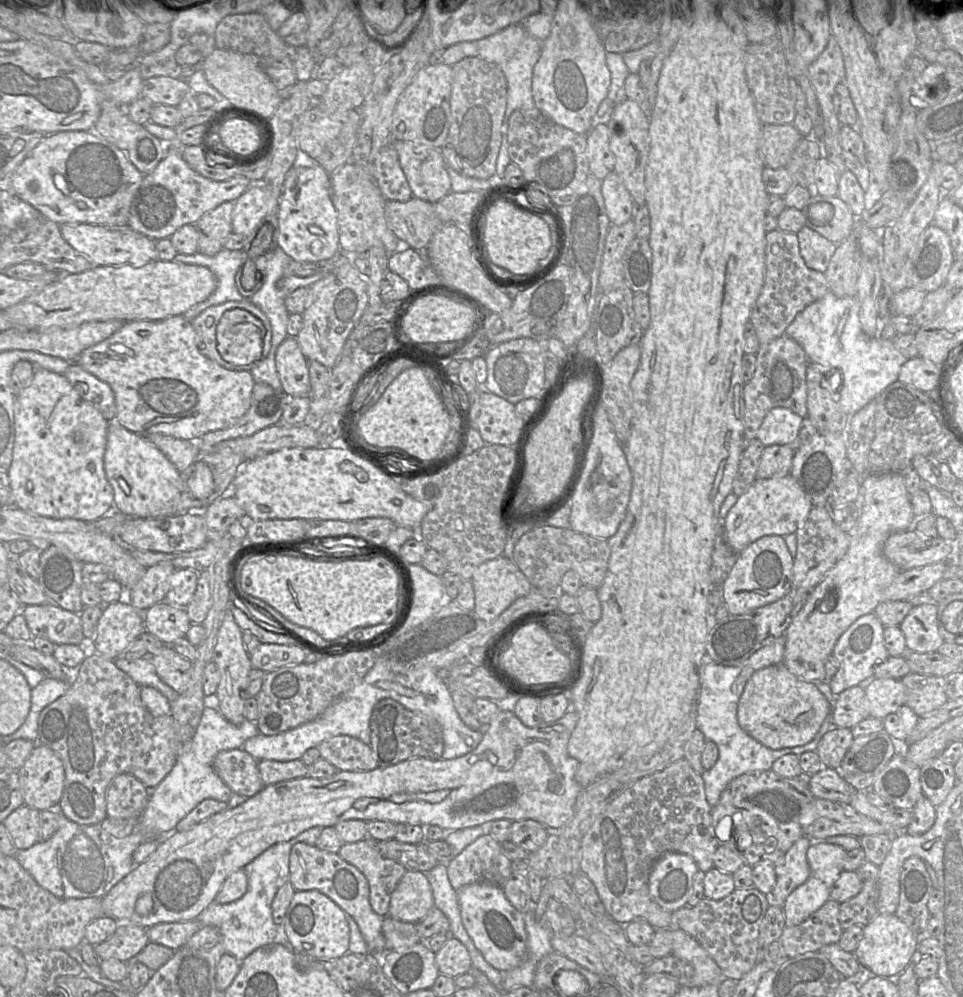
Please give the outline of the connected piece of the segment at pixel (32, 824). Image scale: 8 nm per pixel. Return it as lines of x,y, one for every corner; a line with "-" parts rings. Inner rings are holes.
23,805
3,821
17,850
30,848
40,841
40,812

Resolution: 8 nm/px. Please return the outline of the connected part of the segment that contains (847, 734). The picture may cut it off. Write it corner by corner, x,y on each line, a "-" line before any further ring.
832,726
824,734
816,749
822,761
822,767
839,769
854,738
851,729

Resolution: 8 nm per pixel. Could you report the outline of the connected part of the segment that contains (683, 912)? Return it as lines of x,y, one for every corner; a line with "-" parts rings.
754,886
747,889
735,889
721,900
704,897
696,906
684,906
671,913
670,929
680,929
692,936
710,954
717,963
724,978
740,980
758,963
760,926
771,905
769,895
764,895

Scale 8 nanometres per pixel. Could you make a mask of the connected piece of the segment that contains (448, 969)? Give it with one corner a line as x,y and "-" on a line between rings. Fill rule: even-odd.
449,937
435,956
439,972
452,978
468,973
473,968
467,948
454,937

